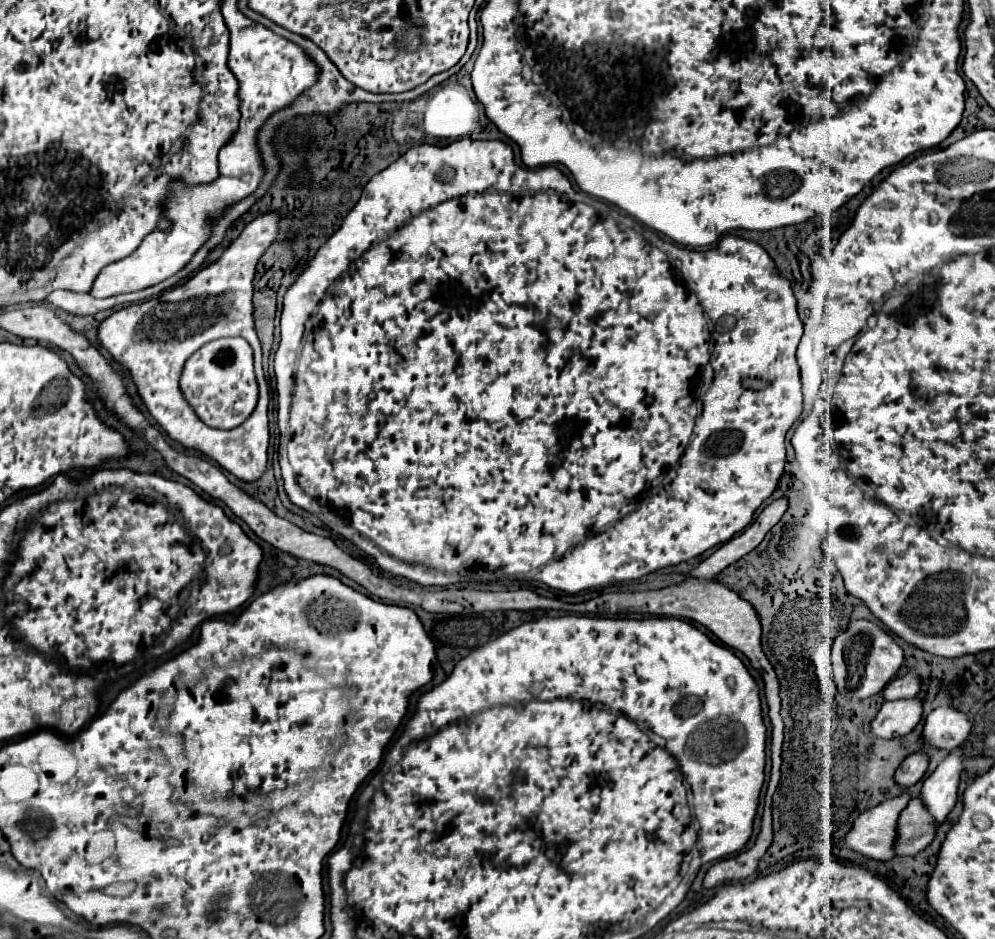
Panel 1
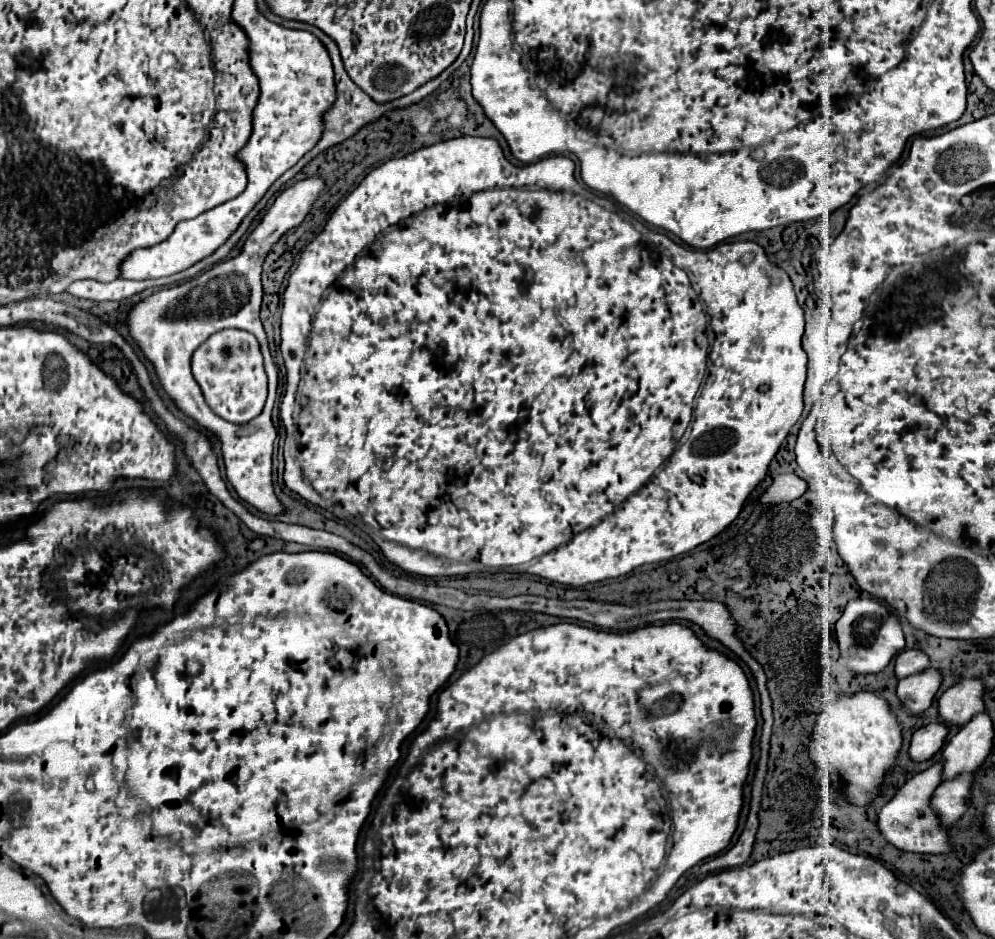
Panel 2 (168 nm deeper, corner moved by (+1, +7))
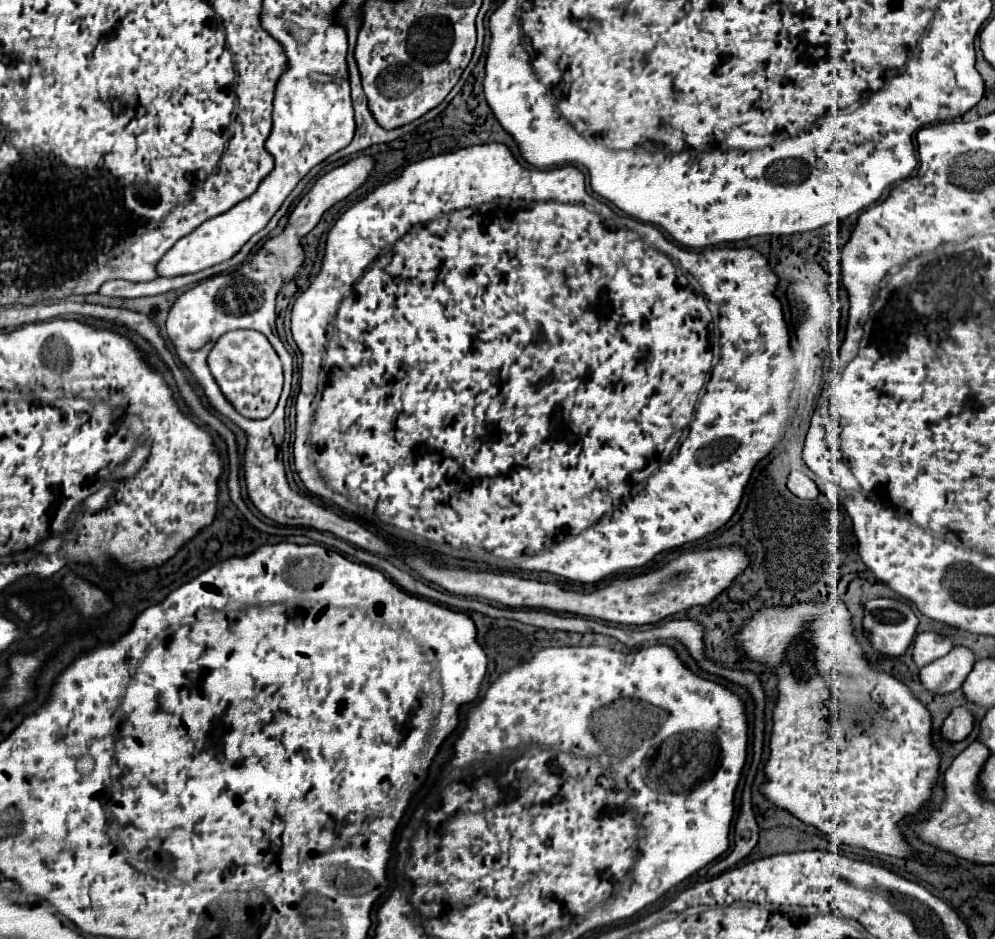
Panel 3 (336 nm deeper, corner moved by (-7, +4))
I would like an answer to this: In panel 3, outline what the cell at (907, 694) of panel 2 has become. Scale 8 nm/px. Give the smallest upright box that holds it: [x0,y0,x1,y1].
[920,647,976,693]

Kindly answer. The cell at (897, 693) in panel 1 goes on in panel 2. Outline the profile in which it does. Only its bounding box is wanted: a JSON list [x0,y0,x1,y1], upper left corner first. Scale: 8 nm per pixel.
[896,650,930,680]

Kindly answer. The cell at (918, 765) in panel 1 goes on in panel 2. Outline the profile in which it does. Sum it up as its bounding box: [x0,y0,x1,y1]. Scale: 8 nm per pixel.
[908,722,948,762]

